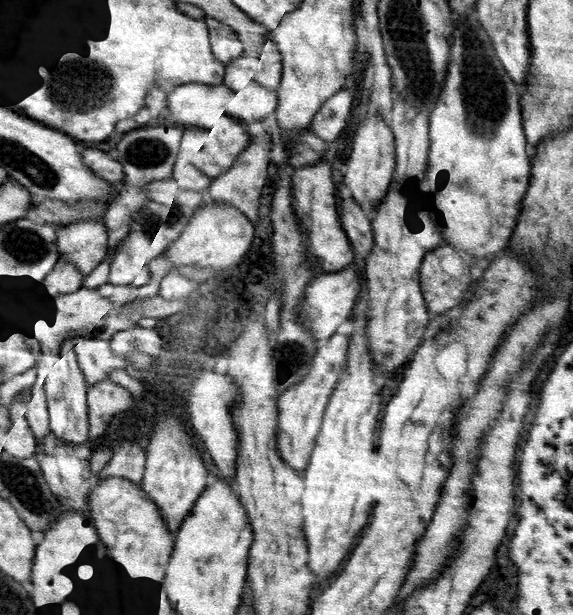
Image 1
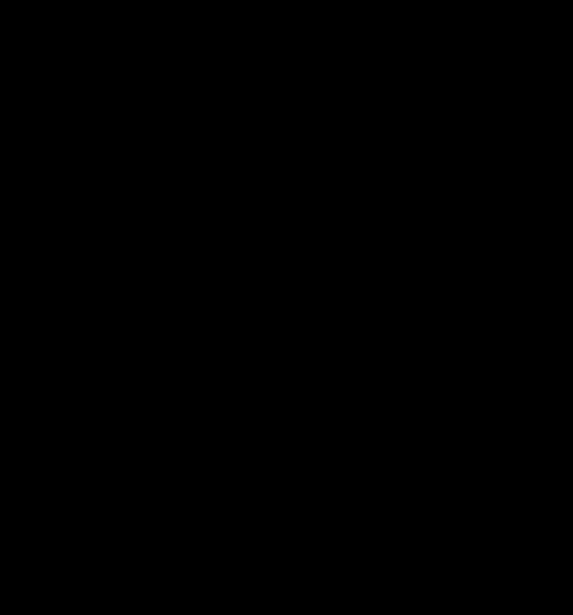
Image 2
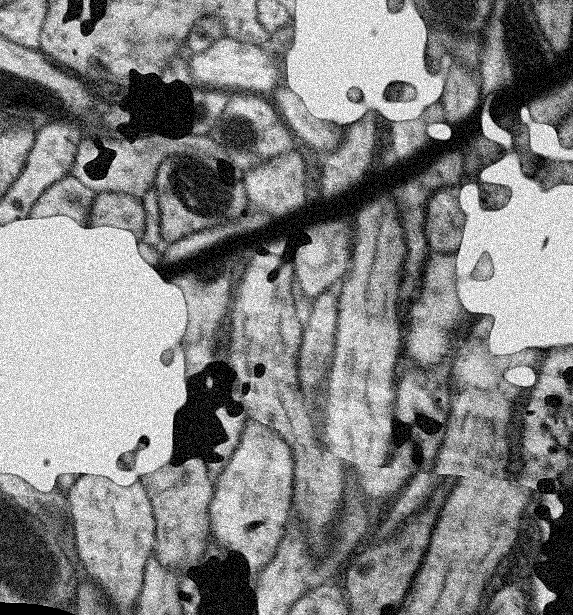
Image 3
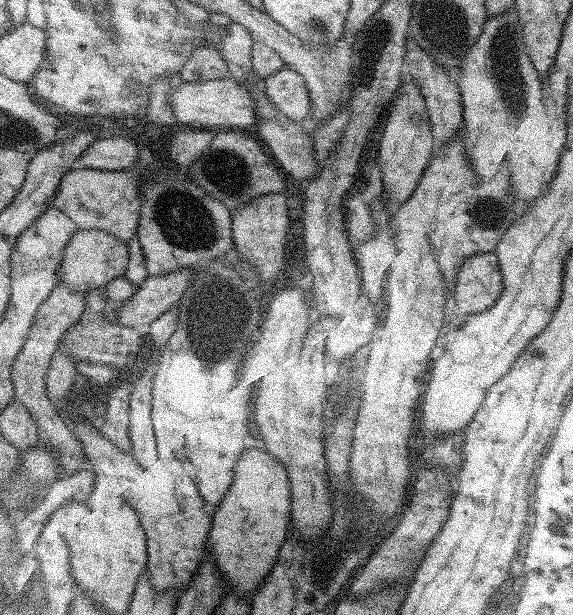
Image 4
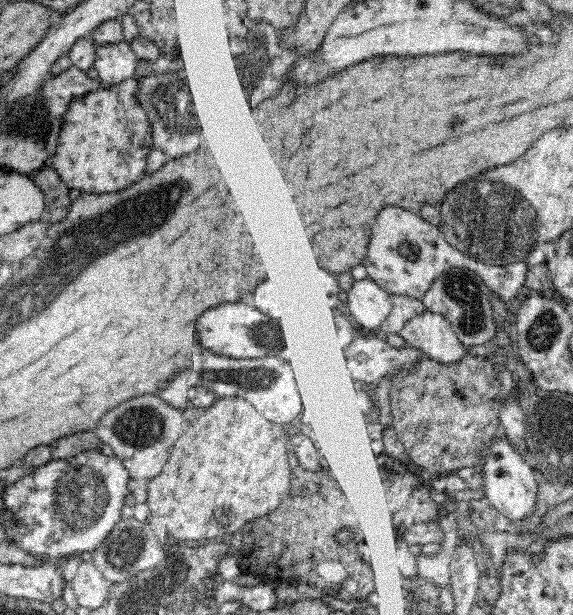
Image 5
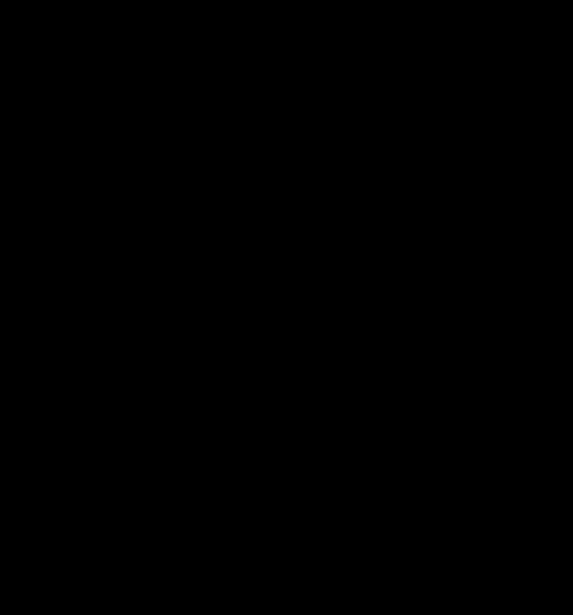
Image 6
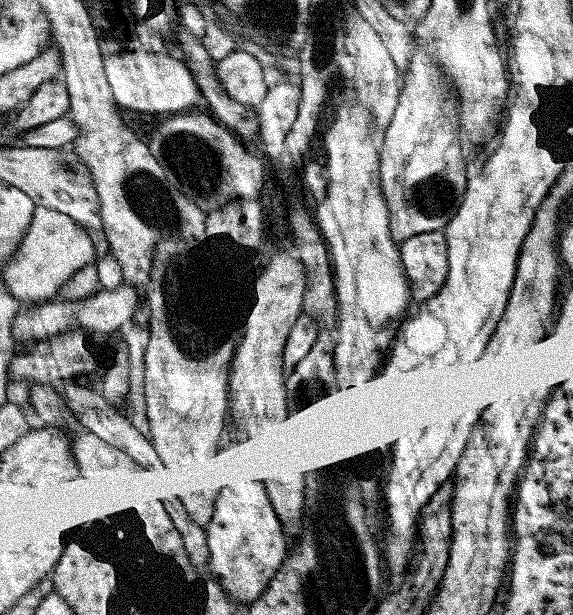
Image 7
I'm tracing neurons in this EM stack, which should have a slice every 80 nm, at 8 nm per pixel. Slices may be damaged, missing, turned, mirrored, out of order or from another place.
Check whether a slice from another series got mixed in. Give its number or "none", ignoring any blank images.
5

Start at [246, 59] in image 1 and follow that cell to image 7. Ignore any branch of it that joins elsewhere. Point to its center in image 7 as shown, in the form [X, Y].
[241, 76]

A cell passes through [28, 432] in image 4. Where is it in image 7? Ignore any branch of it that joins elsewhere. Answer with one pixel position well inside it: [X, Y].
[4, 429]

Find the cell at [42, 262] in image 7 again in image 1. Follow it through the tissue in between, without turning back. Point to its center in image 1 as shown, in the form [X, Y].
[84, 243]

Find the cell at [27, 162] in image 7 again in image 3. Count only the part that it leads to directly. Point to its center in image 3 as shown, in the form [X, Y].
[117, 165]

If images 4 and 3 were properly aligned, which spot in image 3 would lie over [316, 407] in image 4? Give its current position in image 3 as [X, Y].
[291, 355]

